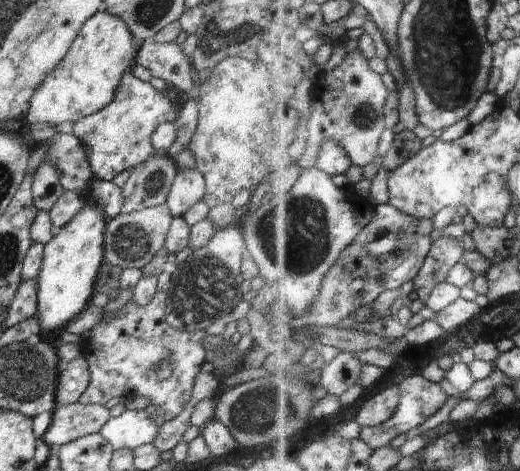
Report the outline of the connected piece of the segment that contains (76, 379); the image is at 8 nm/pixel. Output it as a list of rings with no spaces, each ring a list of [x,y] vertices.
[[[82,354],[68,363],[66,370],[59,373],[55,399],[57,404],[71,405],[78,399],[89,385],[89,364]]]

